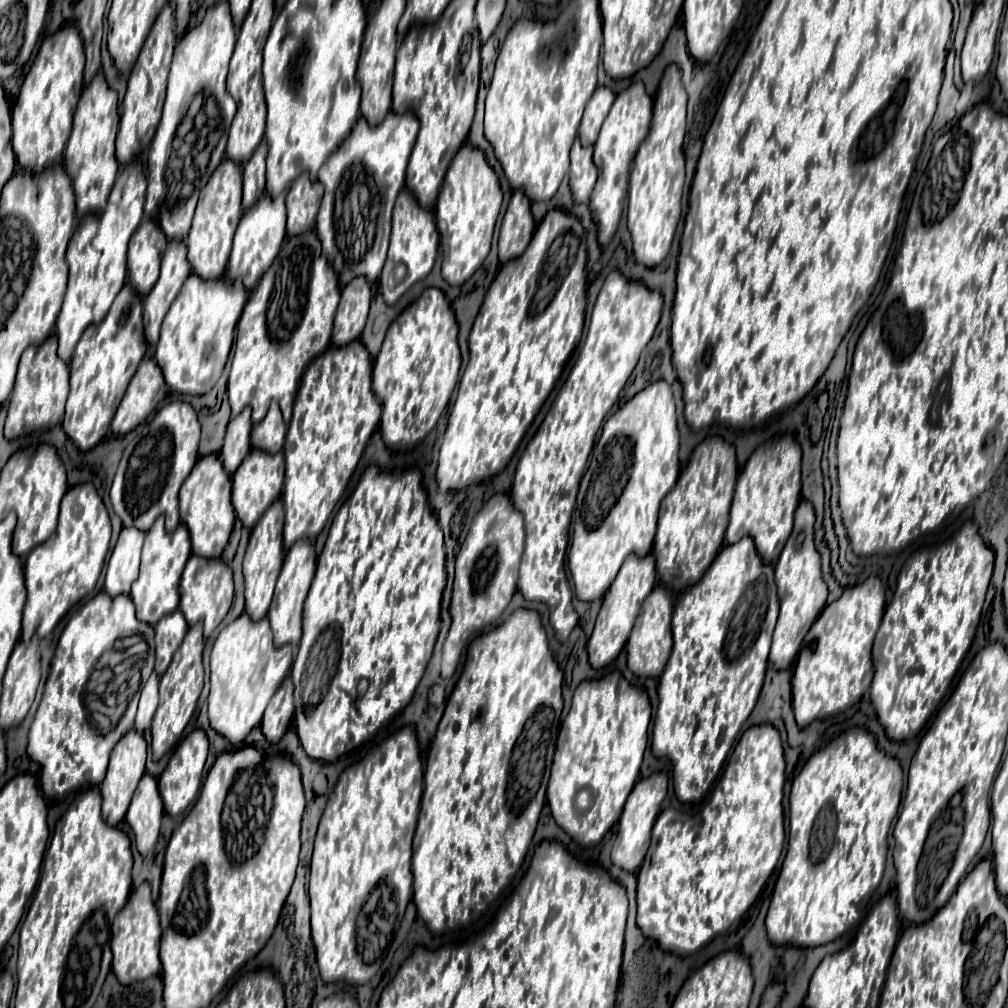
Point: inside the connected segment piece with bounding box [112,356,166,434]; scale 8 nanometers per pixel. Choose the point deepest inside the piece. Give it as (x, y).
(147, 387)

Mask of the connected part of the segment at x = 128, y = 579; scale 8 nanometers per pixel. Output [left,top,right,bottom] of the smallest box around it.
[104,528,144,596]

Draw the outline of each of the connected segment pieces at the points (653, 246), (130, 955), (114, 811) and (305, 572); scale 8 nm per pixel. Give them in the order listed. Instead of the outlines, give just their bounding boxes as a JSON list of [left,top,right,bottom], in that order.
[[628,64,686,266],[112,882,160,984],[100,730,146,826],[268,540,316,646]]

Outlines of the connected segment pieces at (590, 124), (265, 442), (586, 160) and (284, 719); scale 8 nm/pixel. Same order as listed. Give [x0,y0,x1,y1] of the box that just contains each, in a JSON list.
[[580,86,614,144],[252,400,286,454],[570,136,598,202],[260,676,294,742]]

